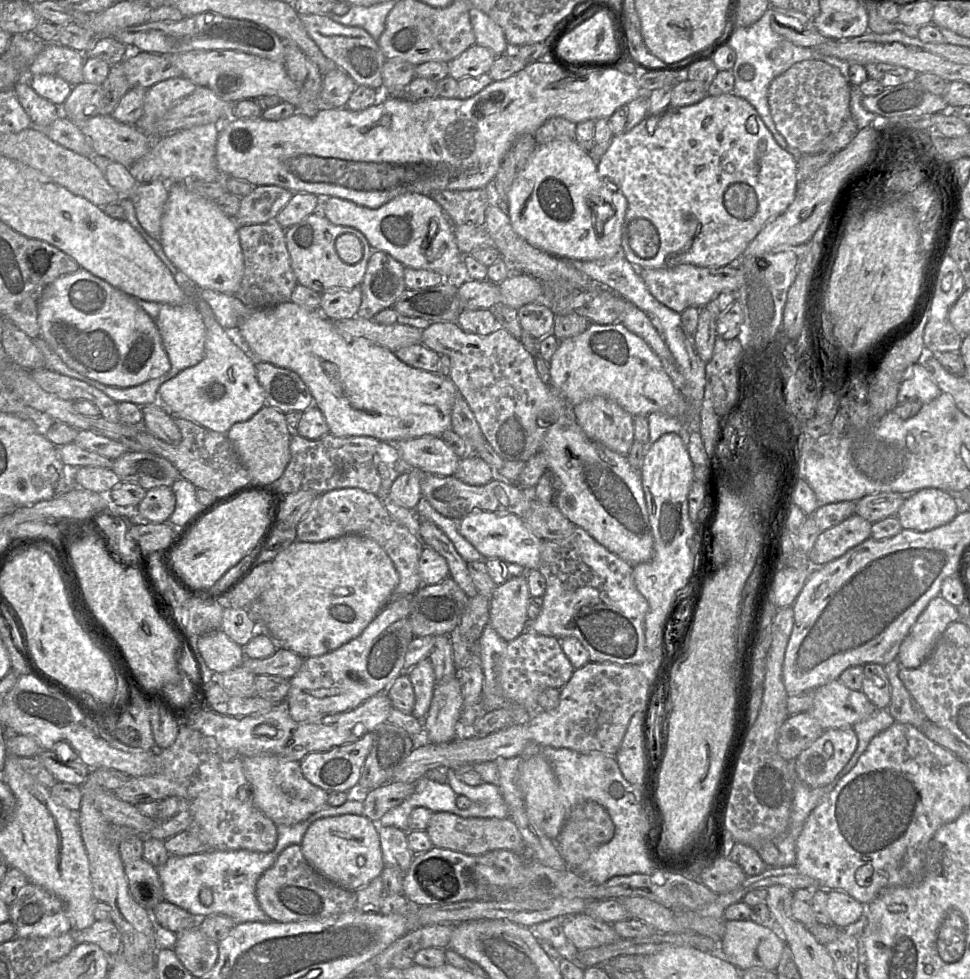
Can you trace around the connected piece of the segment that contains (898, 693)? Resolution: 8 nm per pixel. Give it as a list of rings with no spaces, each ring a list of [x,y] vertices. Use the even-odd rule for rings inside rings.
[[[893,660],[884,666],[891,687],[891,701],[887,708],[896,722],[920,729],[928,721],[925,713],[913,699],[900,679],[900,664]]]

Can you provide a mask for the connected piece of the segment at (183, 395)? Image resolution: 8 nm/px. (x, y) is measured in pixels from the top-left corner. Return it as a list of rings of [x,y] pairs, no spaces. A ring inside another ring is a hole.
[[[181,271],[174,276],[176,282],[194,300],[206,328],[204,358],[197,365],[182,370],[174,378],[164,382],[159,388],[159,403],[171,413],[173,418],[181,417],[215,432],[226,434],[236,423],[245,422],[266,405],[266,395],[256,376],[256,360],[233,340],[233,335],[223,328],[215,318],[209,304],[203,300],[198,287]]]

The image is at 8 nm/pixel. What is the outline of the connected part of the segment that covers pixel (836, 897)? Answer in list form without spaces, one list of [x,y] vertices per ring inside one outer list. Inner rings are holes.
[[[837,890],[827,892],[827,912],[831,923],[841,929],[851,926],[865,915],[866,906]]]

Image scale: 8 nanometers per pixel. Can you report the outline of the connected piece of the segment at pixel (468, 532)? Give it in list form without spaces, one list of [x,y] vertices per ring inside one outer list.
[[[474,508],[462,519],[455,521],[458,521],[460,534],[479,551],[483,558],[502,559],[522,566],[526,571],[539,570],[543,541],[536,537],[518,516]]]

